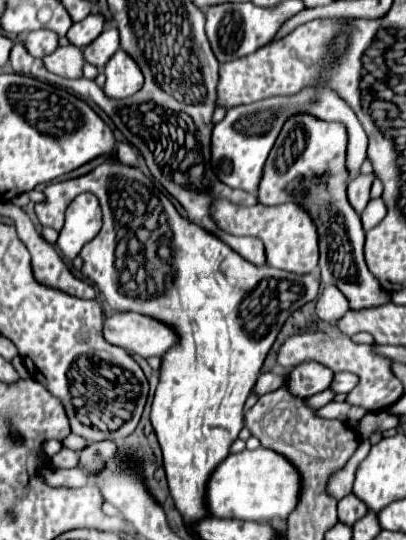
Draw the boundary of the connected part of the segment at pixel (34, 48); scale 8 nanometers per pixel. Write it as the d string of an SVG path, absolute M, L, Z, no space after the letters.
M45 29L31 31L31 33L23 35L21 41L23 41L25 49L29 51L29 55L39 57L39 59L49 55L57 47L57 35L53 35L53 31L45 31Z

